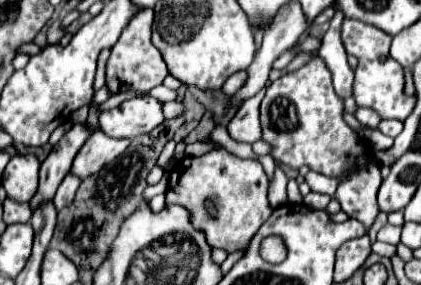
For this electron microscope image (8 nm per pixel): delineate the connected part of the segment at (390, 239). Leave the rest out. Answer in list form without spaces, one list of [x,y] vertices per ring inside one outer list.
[[[387,223],[379,233],[377,233],[377,241],[385,241],[385,243],[391,243],[391,245],[397,245],[399,243],[399,237],[401,237],[401,227],[395,227],[391,223]]]

